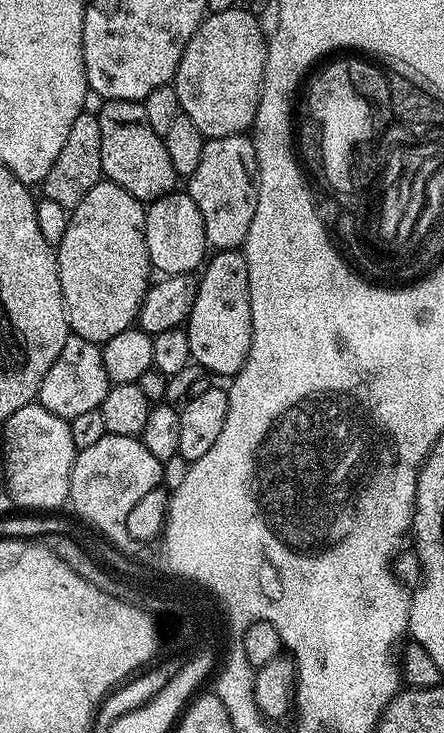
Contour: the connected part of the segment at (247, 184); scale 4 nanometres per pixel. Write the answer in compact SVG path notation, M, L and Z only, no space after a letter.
M247 135L223 136L205 139L202 146L202 159L194 169L194 174L187 177L186 191L194 198L198 214L202 214L202 226L206 226L206 238L209 249L236 250L243 245L246 234L250 234L250 222L254 222L254 210L258 206L258 173L256 171L256 151Z

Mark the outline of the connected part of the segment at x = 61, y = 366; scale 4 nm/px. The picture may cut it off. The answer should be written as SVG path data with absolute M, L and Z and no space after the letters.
M70 334L54 366L50 366L50 370L46 370L46 378L42 378L38 402L50 410L50 414L58 414L69 421L89 410L98 410L111 384L104 368L101 347Z

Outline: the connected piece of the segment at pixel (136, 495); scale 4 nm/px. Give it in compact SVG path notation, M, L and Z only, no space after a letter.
M110 436L98 438L94 446L86 446L76 453L76 461L72 464L72 484L68 488L71 507L76 507L76 512L88 524L97 528L99 535L105 541L111 542L121 550L128 550L133 547L130 534L126 534L126 517L134 505L144 497L145 494L157 491L161 487L160 479L164 476L165 465L150 454L140 438L134 436Z

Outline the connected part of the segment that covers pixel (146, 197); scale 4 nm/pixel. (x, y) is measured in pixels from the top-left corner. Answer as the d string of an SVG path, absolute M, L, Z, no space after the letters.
M105 100L98 116L98 127L102 130L102 170L113 184L122 186L126 194L141 202L151 202L173 187L174 173L170 166L170 154L166 154L163 139L157 138L154 129L146 122L146 110L137 101Z

